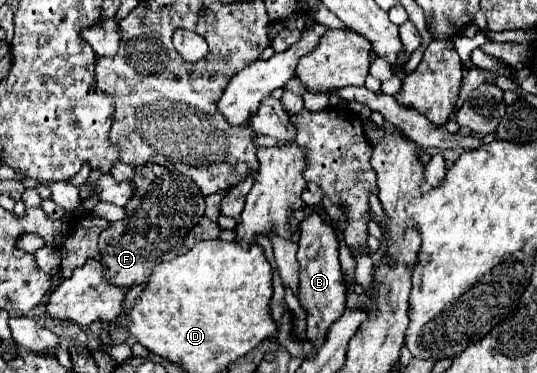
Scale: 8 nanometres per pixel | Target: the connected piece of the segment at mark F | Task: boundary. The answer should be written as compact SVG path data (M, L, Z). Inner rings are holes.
M151 163L149 167L137 167L133 183L137 191L125 205L125 219L111 223L99 235L99 261L105 267L105 281L127 289L145 283L149 271L157 263L177 257L189 229L203 217L205 211L205 197L197 191L197 185L189 177L181 173L177 175L167 167Z

